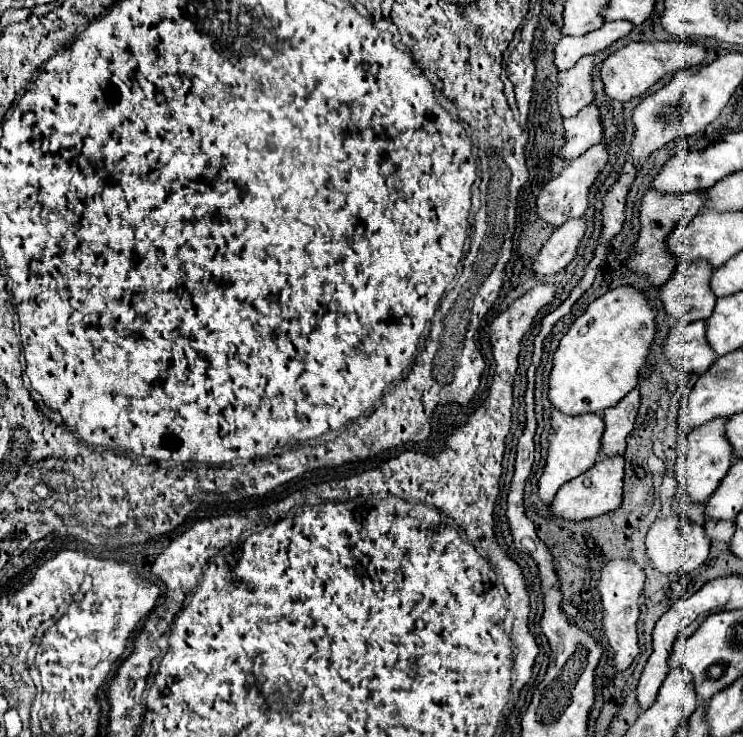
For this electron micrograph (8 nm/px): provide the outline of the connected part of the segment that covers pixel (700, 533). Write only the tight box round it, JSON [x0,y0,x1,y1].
[645,516,709,574]

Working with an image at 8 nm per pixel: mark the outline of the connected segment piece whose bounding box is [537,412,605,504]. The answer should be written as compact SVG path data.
M561 412L551 414L551 432L549 432L551 450L547 450L545 468L543 468L543 474L537 482L537 486L539 486L537 496L543 504L551 504L557 490L565 482L581 476L597 462L603 430L605 430L605 422L601 420L599 414L589 414L589 416L561 416Z

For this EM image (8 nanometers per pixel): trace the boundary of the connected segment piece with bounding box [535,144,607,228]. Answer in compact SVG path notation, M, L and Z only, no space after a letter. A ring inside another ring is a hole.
M597 144L597 146L591 146L585 154L581 154L577 160L571 160L565 170L549 180L543 190L539 192L537 196L537 202L535 202L535 210L539 214L541 220L545 220L549 226L553 228L559 228L563 222L571 220L571 218L581 218L583 212L587 210L587 196L589 196L589 186L595 182L595 178L599 176L601 168L607 164L607 146L603 144Z

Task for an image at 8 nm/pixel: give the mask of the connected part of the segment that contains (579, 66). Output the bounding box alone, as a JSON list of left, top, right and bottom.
[557,56,595,118]

